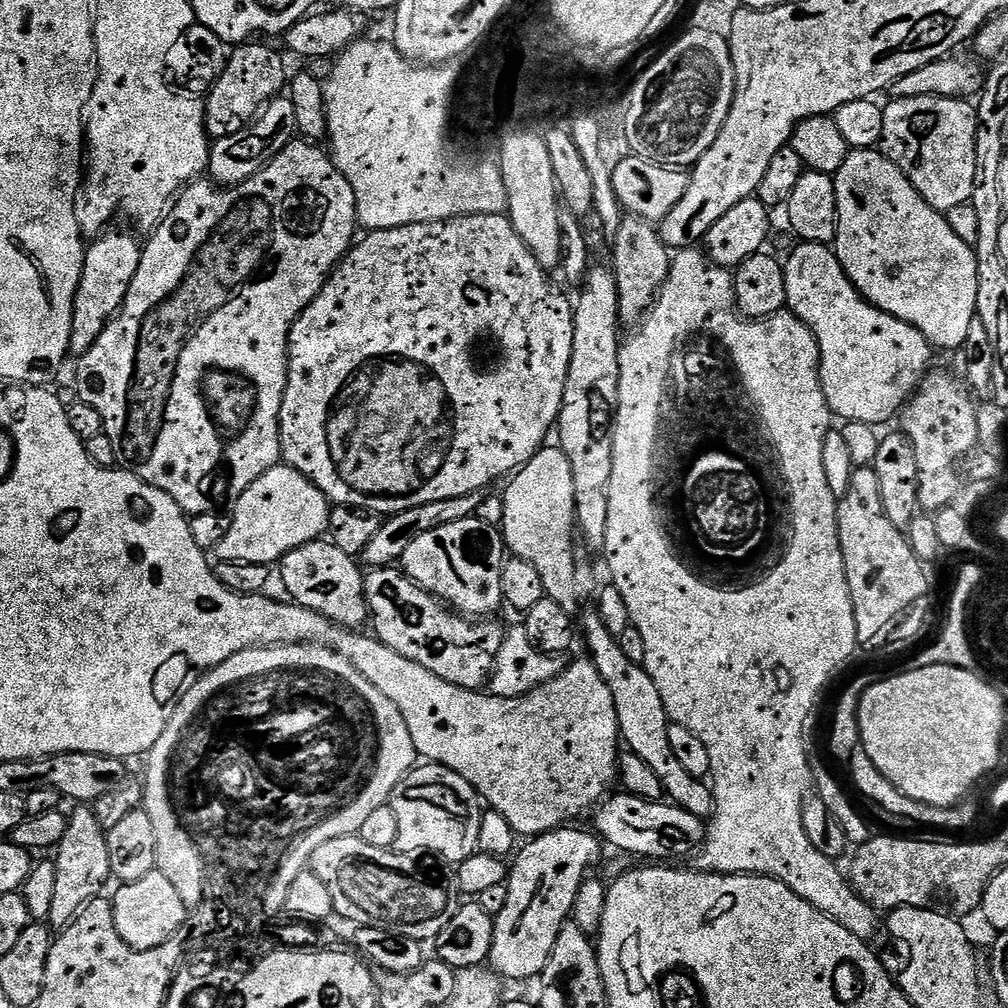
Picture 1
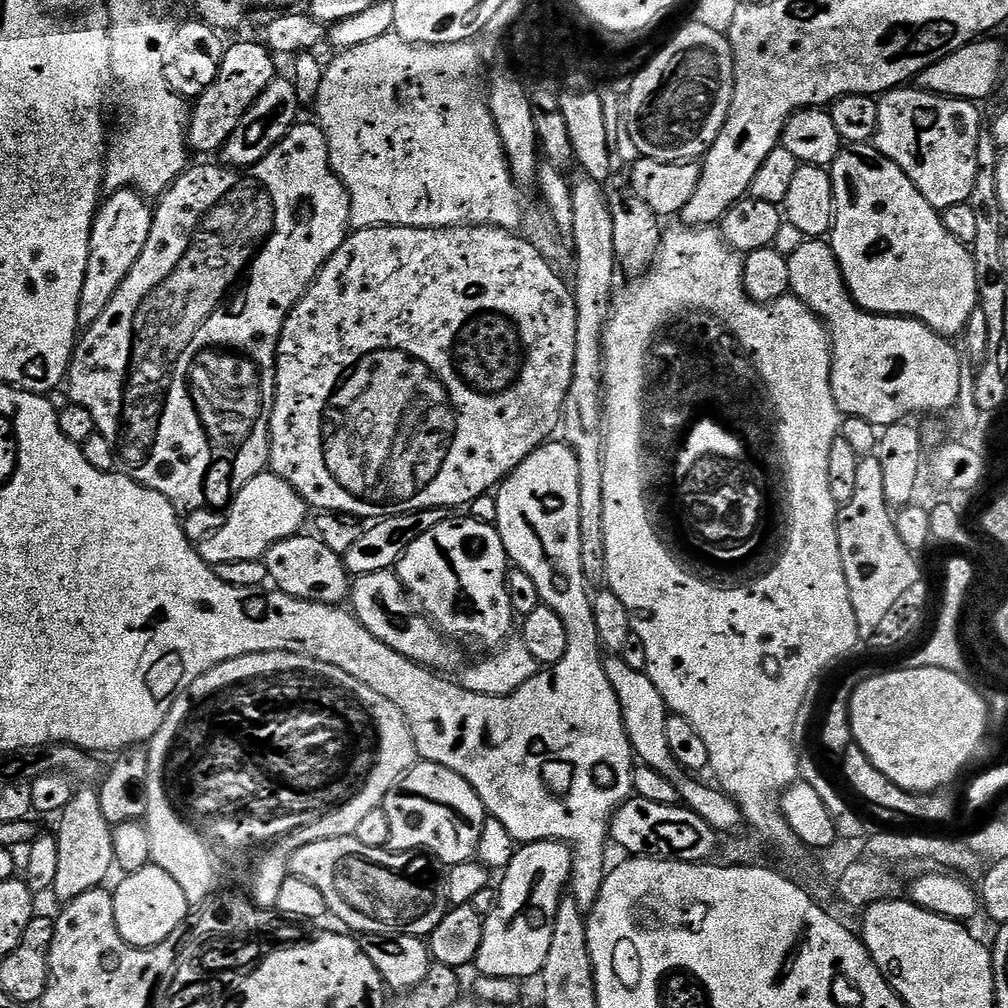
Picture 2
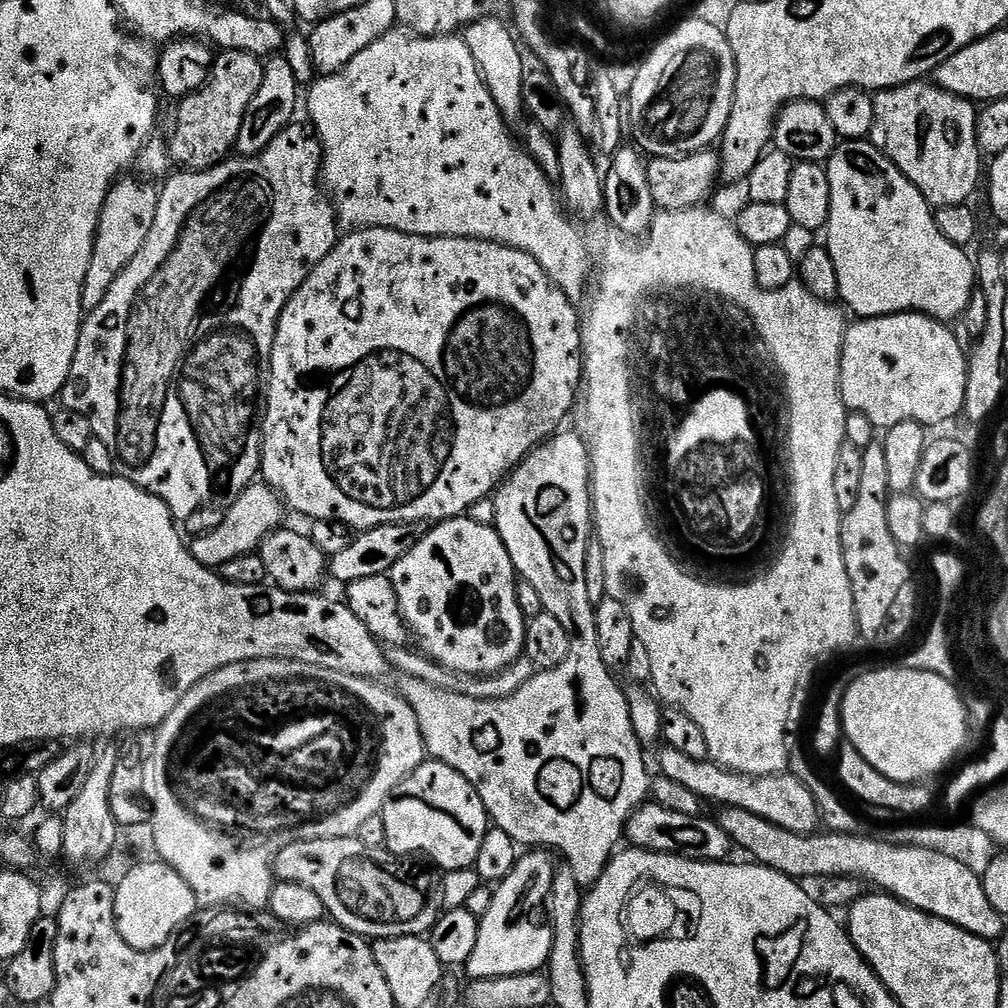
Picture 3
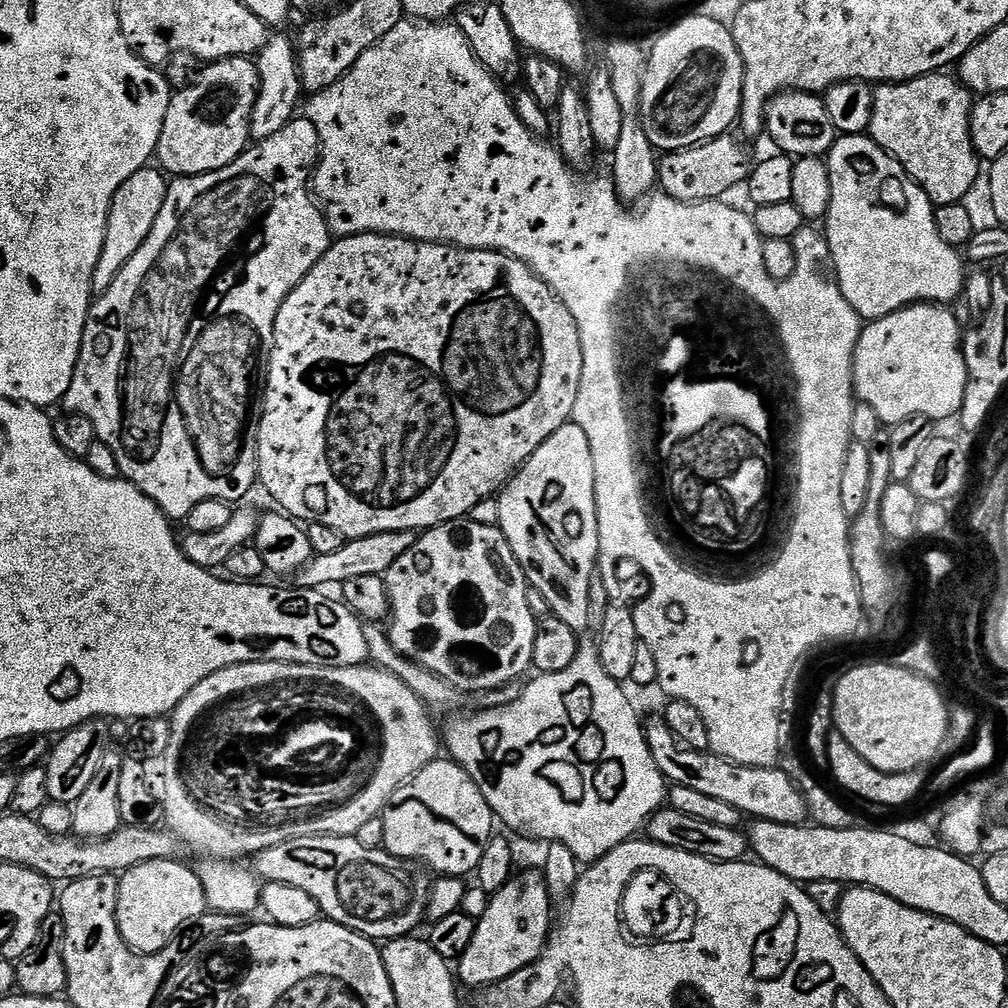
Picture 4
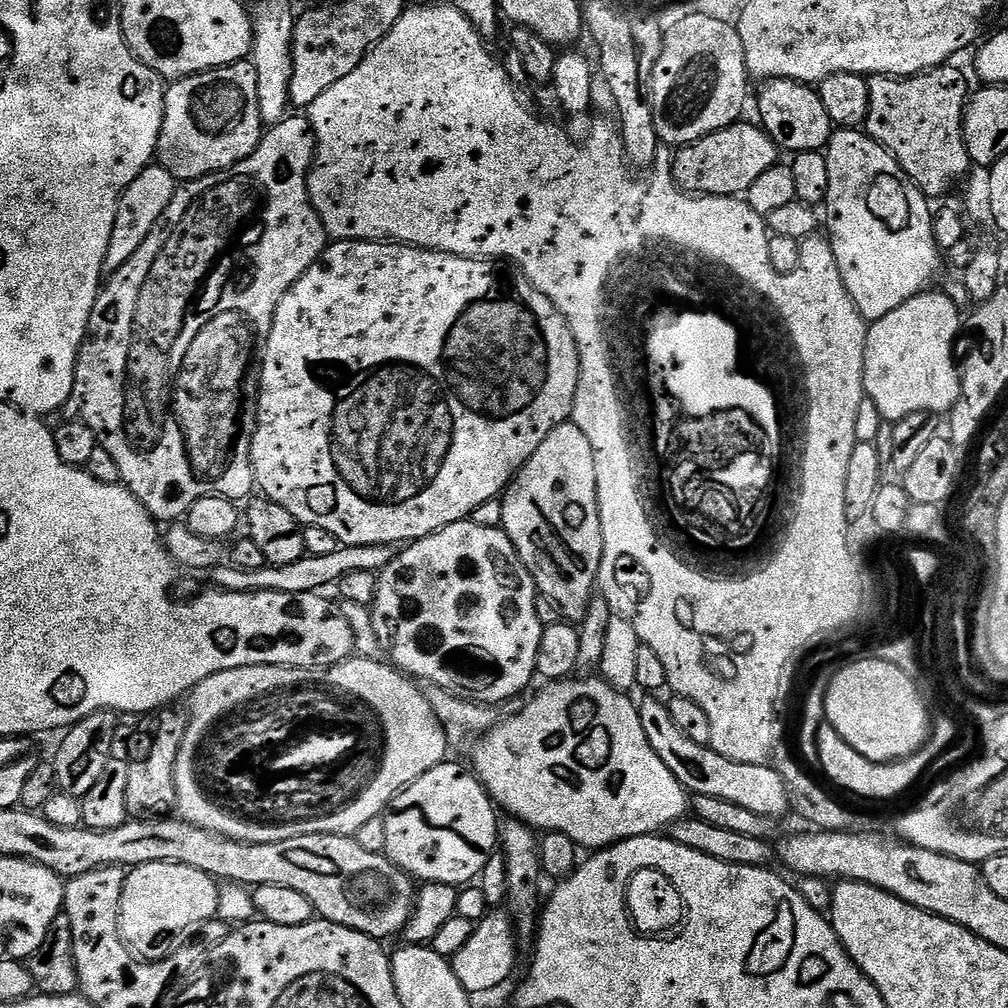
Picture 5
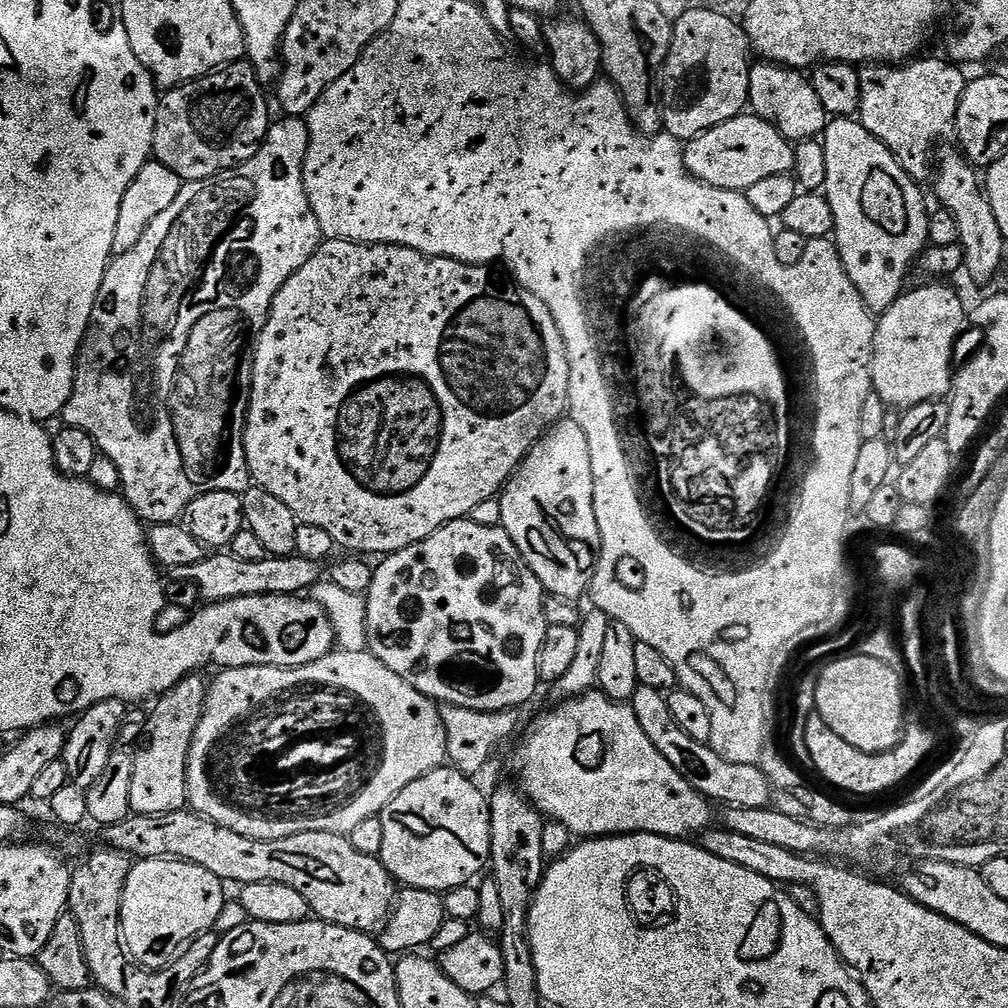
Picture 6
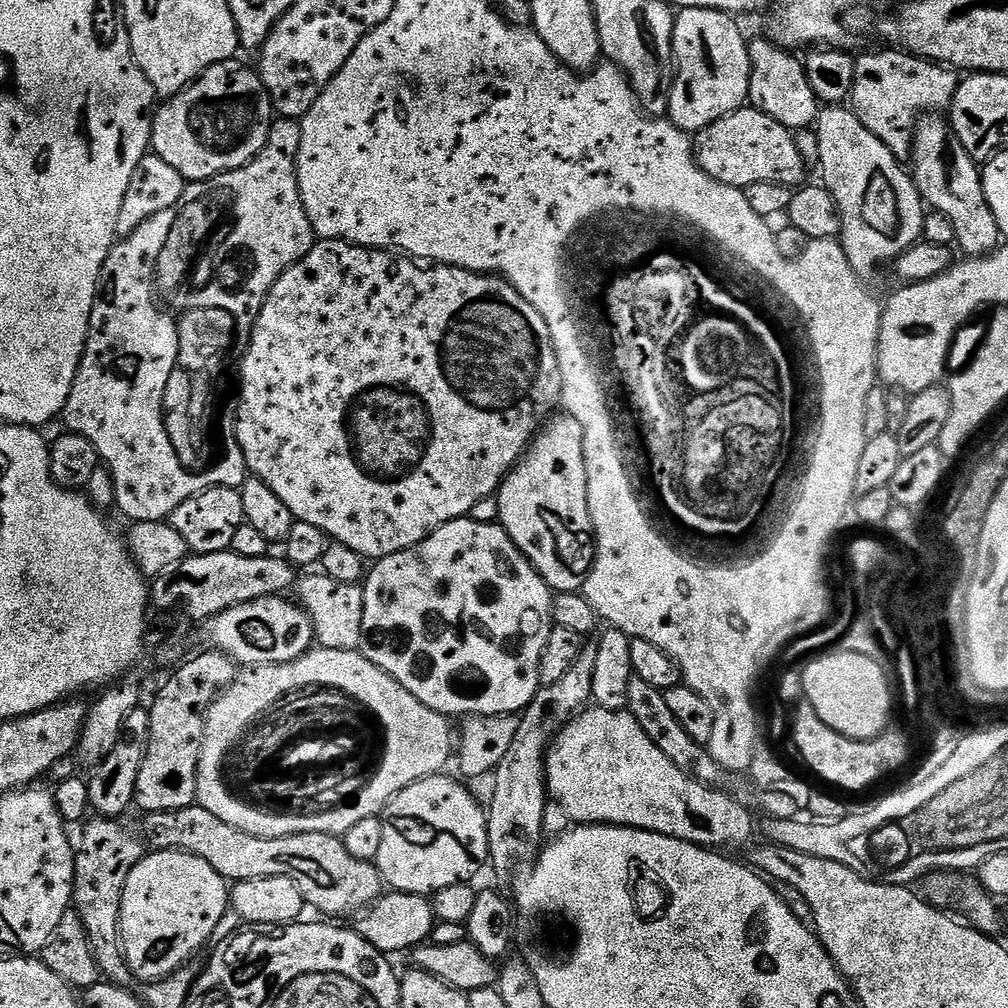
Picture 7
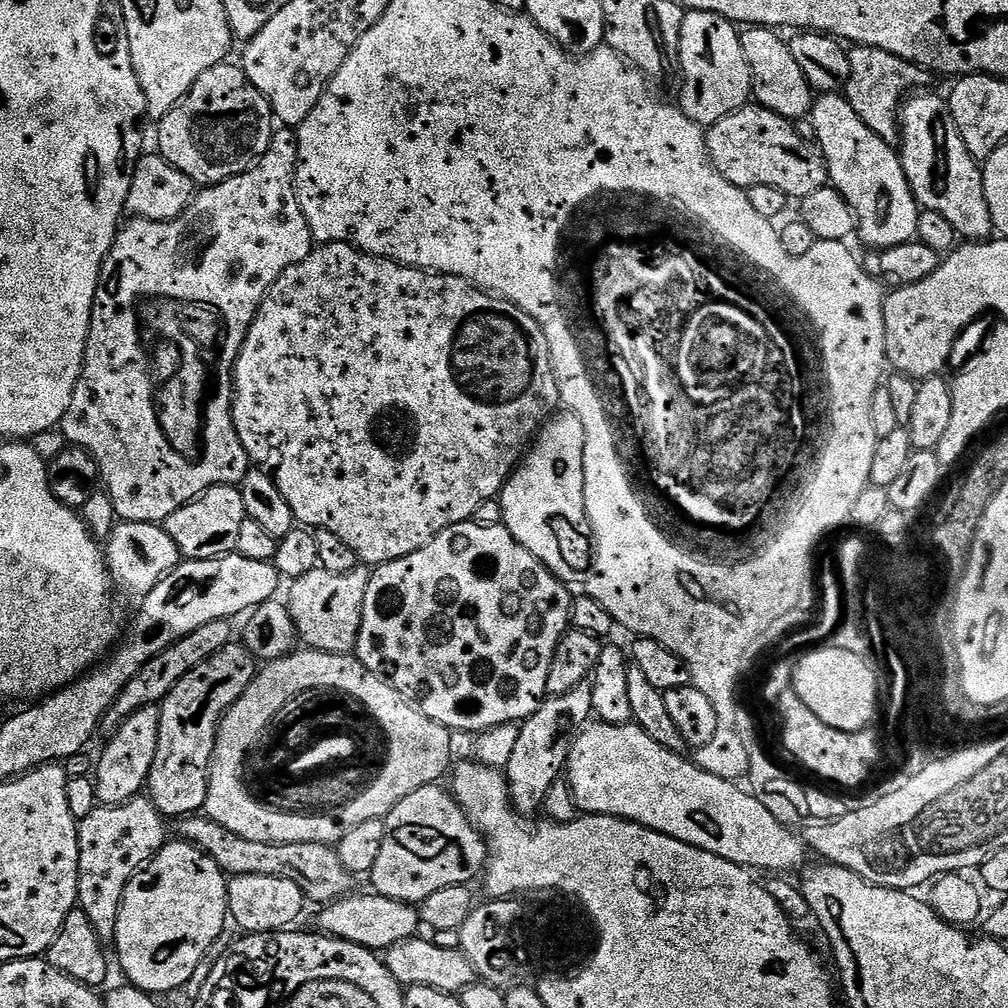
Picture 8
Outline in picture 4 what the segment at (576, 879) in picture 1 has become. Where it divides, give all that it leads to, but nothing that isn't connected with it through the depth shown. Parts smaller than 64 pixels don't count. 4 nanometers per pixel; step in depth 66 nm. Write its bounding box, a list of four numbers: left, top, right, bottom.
[458,871,554,989]

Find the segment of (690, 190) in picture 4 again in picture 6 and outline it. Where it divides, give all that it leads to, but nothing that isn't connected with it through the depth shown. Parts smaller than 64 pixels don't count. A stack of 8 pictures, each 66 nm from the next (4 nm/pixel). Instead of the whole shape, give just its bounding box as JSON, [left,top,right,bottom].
[683,114,794,193]

